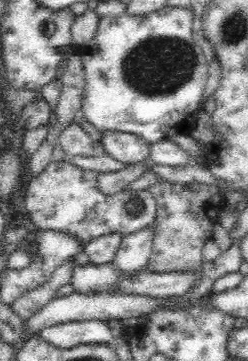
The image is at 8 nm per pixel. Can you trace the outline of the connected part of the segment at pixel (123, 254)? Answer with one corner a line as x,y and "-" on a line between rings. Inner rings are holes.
157,219
151,226
123,236
112,262
123,271
137,271
148,265
155,235
157,235

